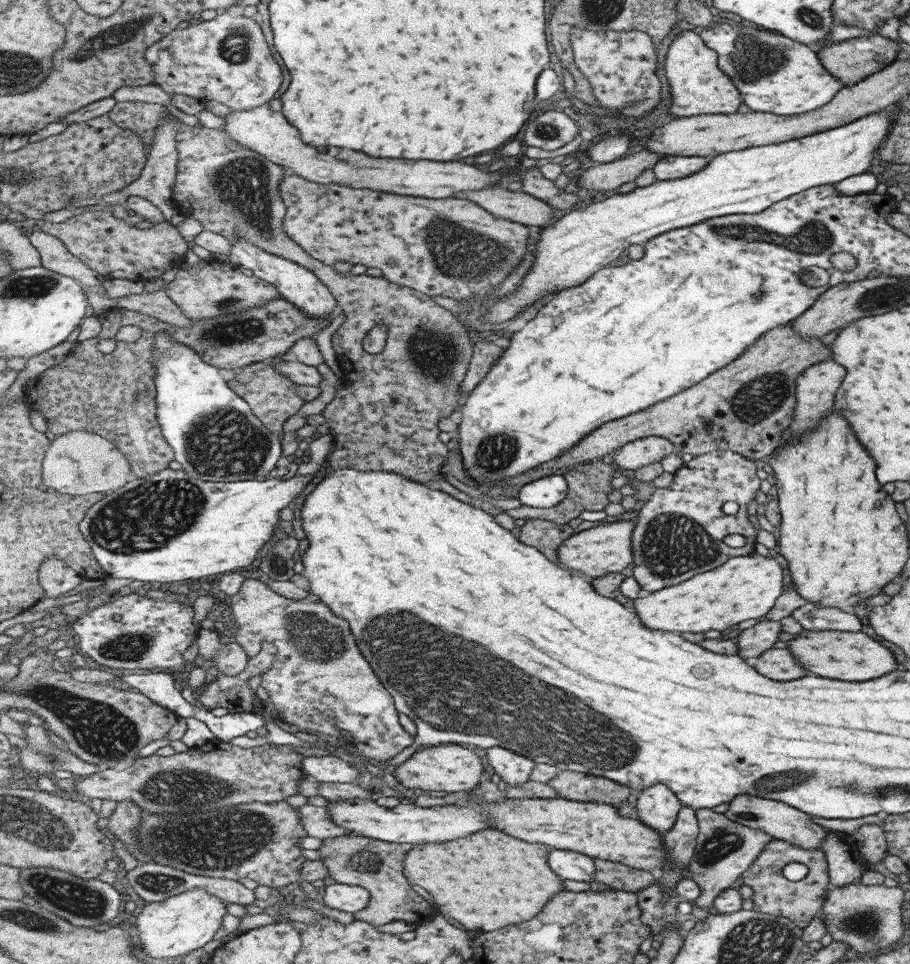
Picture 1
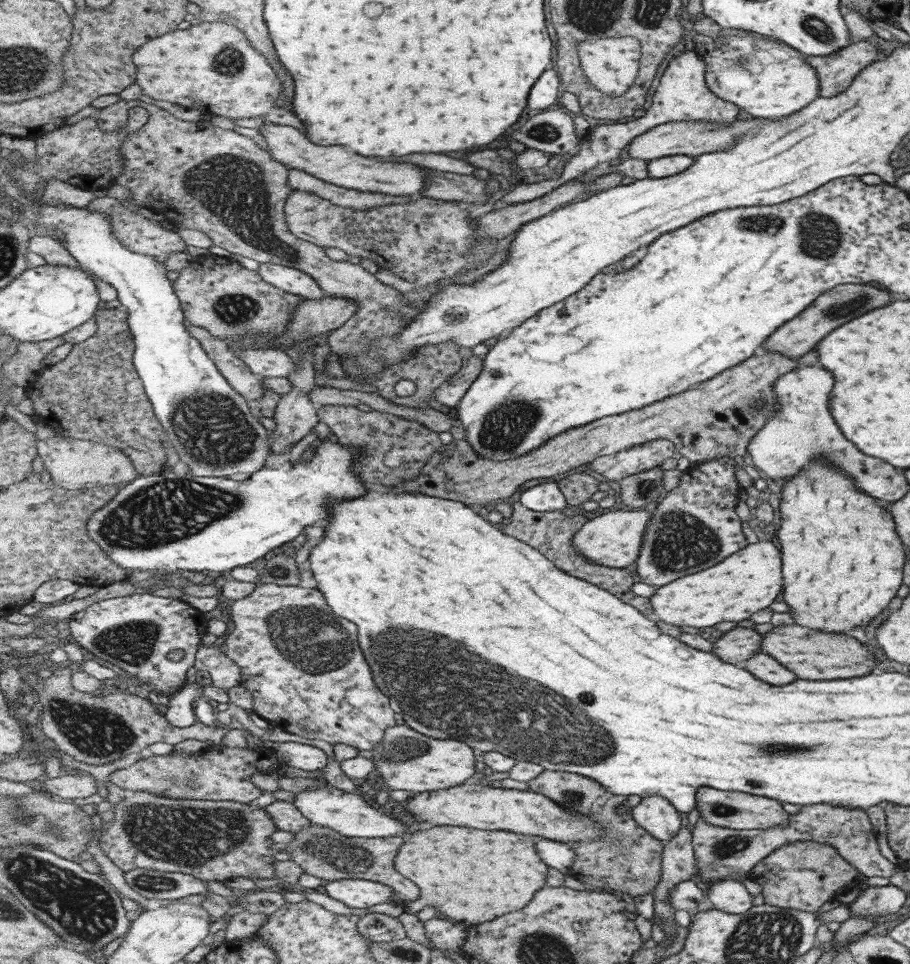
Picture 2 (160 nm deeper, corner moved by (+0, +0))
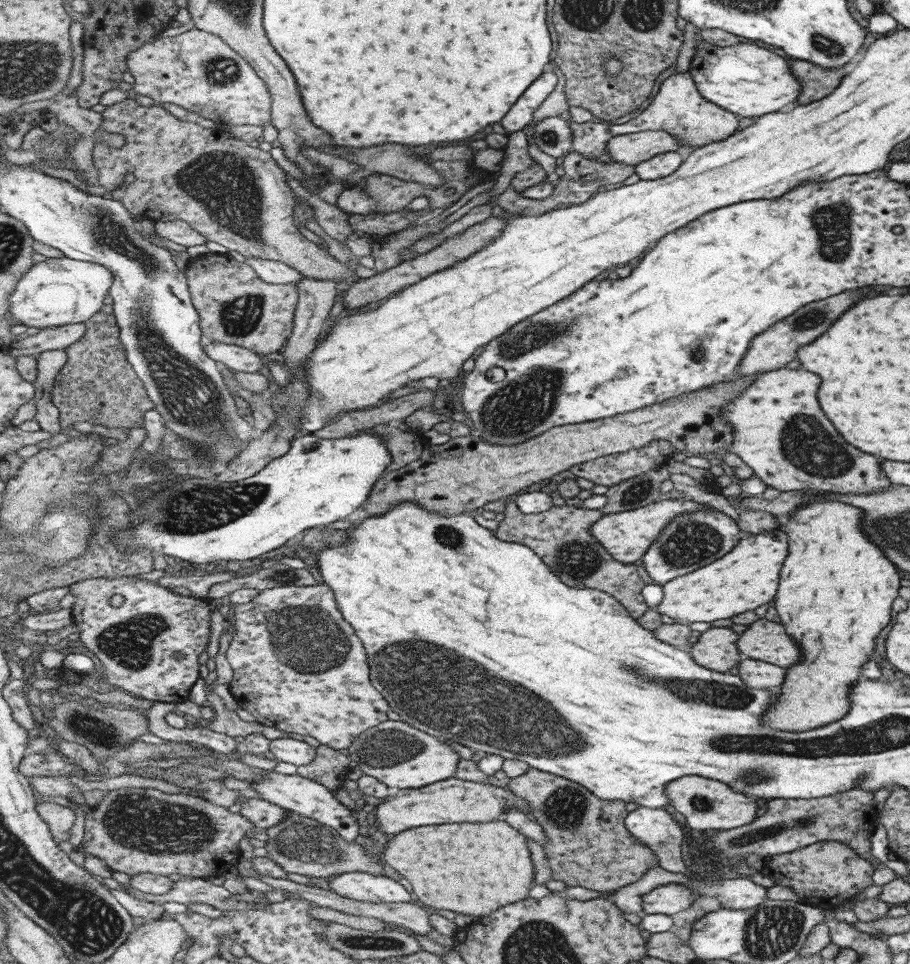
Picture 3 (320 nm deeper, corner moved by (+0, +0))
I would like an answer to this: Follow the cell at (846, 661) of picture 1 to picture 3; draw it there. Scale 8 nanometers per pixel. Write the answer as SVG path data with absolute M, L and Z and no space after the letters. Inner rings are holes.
M761 619L753 624L749 624L744 632L738 635L739 654L746 659L759 660L768 664L775 664L781 668L787 668L791 664L795 664L799 660L799 648L795 642L791 642L783 630L783 626L779 623L769 622L769 620Z

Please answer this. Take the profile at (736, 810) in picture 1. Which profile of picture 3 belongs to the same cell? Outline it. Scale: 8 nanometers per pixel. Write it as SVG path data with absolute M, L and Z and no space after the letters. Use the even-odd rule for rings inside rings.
M684 776L666 784L666 793L674 810L684 815L686 827L693 830L729 830L755 820L755 798L737 792L721 781L702 776Z

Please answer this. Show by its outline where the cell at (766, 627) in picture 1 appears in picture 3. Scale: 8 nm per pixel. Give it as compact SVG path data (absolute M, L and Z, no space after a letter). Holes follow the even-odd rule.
M709 628L700 632L689 652L694 662L715 672L734 671L742 655L738 650L738 635L730 628Z

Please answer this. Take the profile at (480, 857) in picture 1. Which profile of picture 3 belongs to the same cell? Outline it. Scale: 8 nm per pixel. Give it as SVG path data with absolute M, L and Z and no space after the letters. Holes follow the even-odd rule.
M505 820L478 823L435 824L400 832L387 842L384 851L385 864L411 889L413 900L419 900L427 908L451 910L457 914L486 917L501 906L527 899L533 888L535 866L531 860L527 837Z

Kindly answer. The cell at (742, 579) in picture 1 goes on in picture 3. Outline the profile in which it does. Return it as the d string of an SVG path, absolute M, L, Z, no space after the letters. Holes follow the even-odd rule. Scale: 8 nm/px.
M780 528L744 536L743 540L739 540L739 548L733 548L727 556L723 556L723 560L715 560L715 564L707 564L707 568L698 568L699 572L690 572L663 585L665 597L657 611L660 615L687 626L693 622L711 623L715 620L731 619L737 614L753 611L753 608L773 600L778 584L777 574L785 556L787 556L787 535Z

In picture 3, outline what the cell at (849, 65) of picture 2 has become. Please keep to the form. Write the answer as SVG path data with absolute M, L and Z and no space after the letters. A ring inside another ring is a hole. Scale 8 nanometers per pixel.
M792 59L788 67L800 84L796 102L805 105L820 100L833 91L841 78L847 74L847 68L853 68L853 64L844 64L839 68L821 68L811 62Z

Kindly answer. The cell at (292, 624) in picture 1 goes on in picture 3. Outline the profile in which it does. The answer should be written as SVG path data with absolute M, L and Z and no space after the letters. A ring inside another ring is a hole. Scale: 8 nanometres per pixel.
M323 583L319 585L298 584L297 586L283 586L278 588L266 589L259 592L259 596L255 601L247 604L239 604L234 610L236 633L233 636L226 659L230 663L233 670L233 679L229 682L231 692L239 701L240 706L253 715L259 724L263 724L275 729L289 731L290 733L298 733L299 735L312 736L322 745L331 748L349 749L354 744L354 740L364 734L366 730L375 728L379 724L389 721L387 712L391 711L390 701L383 696L383 693L375 688L371 680L371 667L368 661L367 652L363 642L359 640L355 627L345 620L341 610L338 608L338 602L335 600L336 595L330 586Z

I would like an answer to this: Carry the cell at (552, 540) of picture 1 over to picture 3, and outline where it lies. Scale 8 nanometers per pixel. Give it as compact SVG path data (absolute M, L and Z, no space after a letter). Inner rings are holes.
M513 500L505 506L504 519L494 533L501 540L518 542L534 549L563 583L573 588L595 588L610 593L625 606L631 617L641 618L651 609L643 595L647 582L639 574L637 564L625 564L617 560L592 533L592 526L604 515L601 509L585 509L573 505L553 505L545 512L527 514L521 512Z

